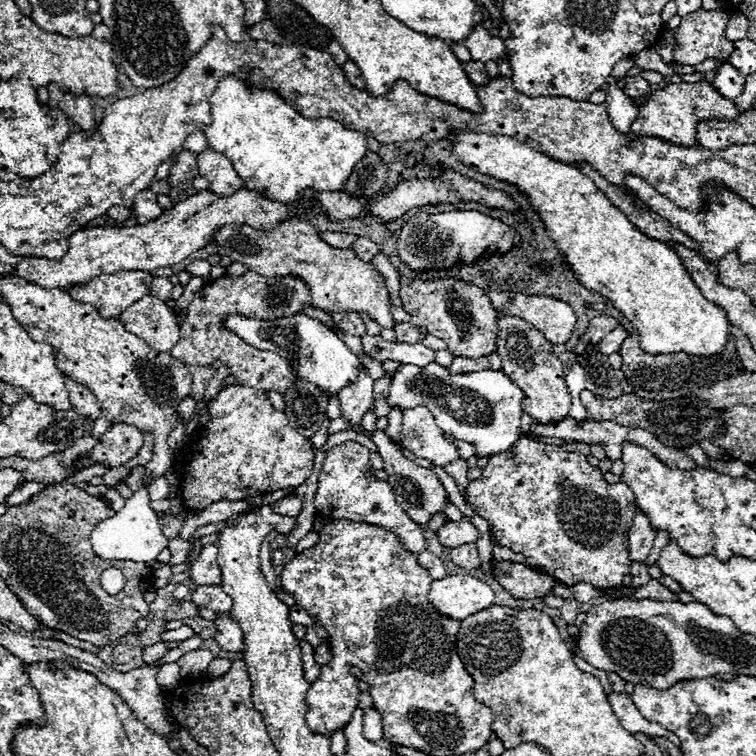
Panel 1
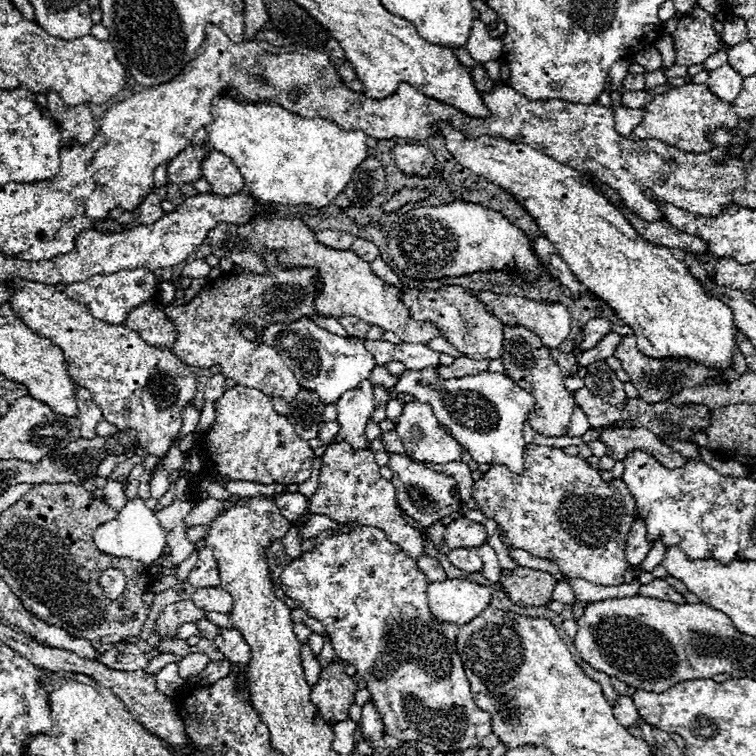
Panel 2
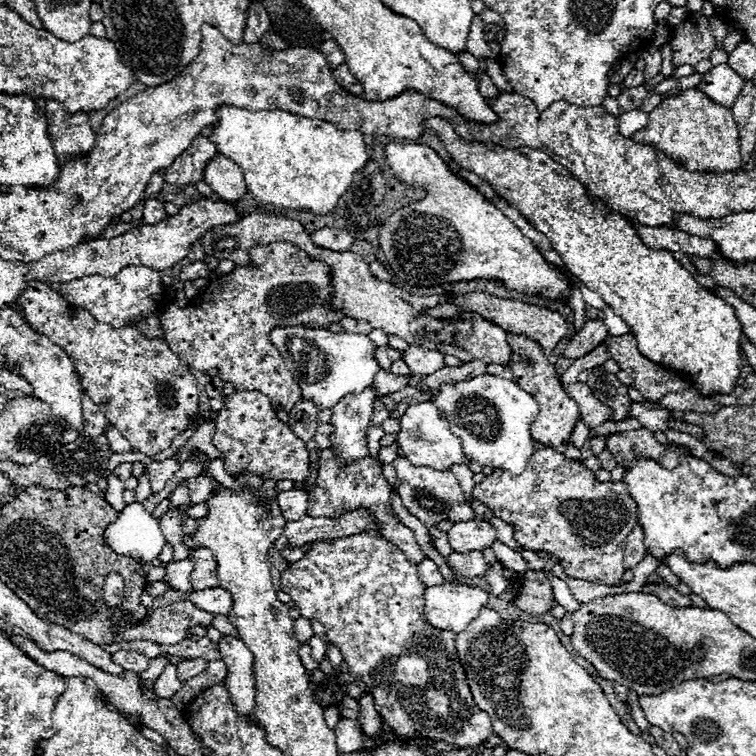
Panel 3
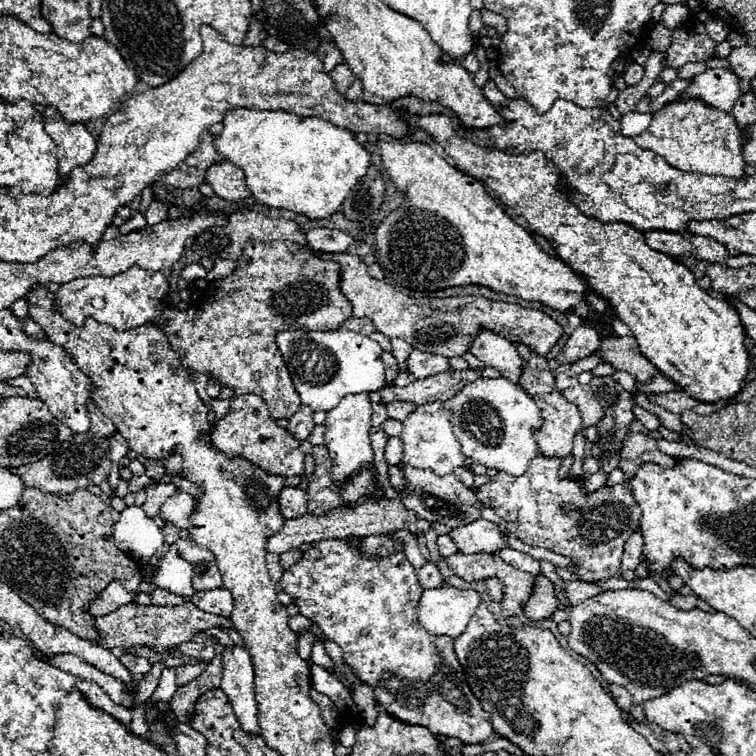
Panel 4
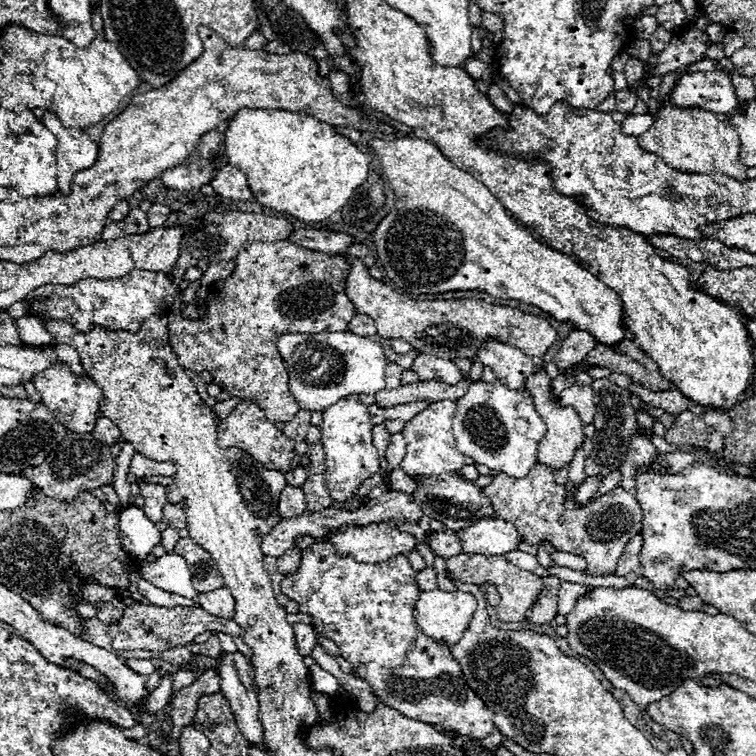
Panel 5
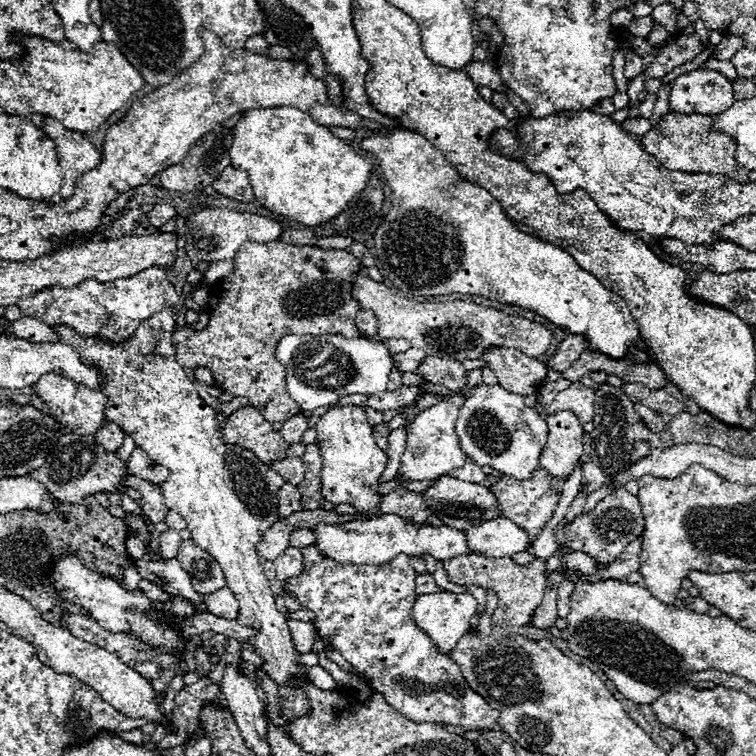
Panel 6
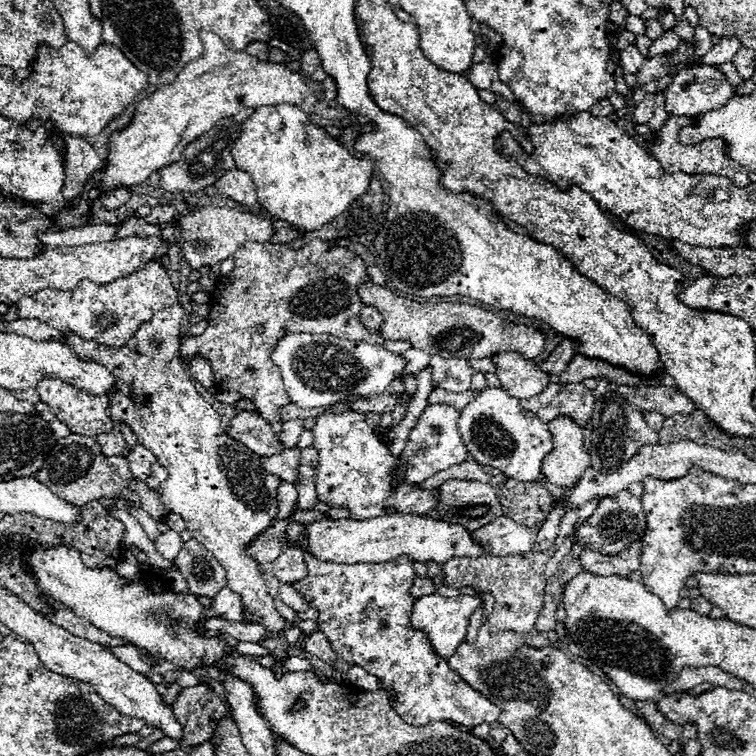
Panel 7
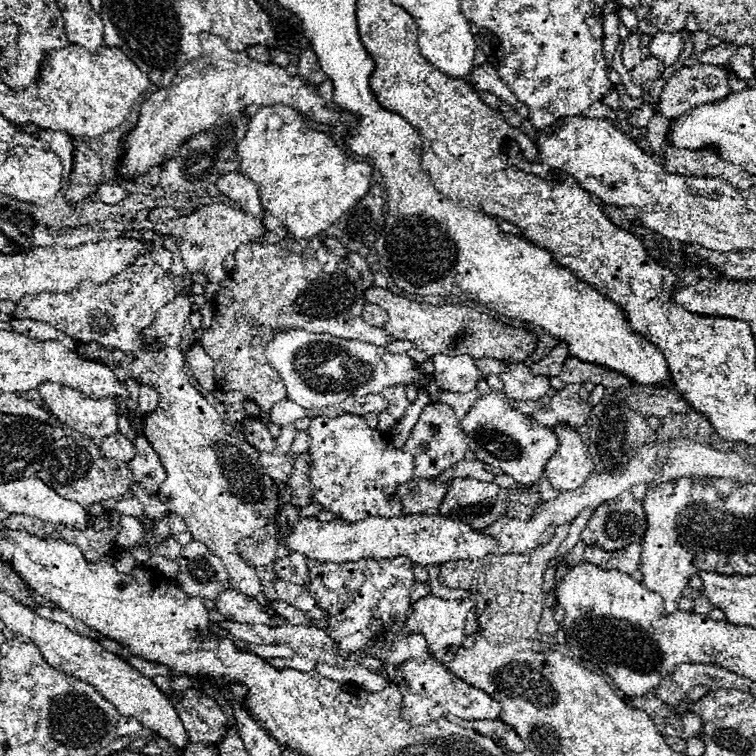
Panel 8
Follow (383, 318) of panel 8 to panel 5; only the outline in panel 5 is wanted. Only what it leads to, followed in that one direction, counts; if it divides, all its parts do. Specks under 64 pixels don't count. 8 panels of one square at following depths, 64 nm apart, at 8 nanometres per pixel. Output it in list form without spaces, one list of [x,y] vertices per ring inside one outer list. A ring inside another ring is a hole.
[[[356,314],[356,318],[350,322],[350,330],[354,334],[372,336],[372,334],[376,334],[376,324],[368,314]]]

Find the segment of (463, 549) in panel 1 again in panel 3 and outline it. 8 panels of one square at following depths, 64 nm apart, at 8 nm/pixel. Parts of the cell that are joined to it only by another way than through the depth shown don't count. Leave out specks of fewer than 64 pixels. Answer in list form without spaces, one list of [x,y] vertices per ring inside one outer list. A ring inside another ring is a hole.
[[[452,552],[450,556],[446,556],[448,566],[466,578],[474,578],[474,576],[484,576],[486,570],[490,568],[490,564],[484,560],[482,552],[468,552],[468,554],[460,554],[460,552]]]

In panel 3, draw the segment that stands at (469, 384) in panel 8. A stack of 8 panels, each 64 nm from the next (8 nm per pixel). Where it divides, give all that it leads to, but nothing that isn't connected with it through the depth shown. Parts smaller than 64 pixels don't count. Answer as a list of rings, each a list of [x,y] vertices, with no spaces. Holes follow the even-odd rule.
[[[414,344],[404,352],[404,362],[408,364],[408,368],[414,376],[428,376],[434,370],[440,370],[442,366],[446,366],[444,356],[440,352],[424,350]]]

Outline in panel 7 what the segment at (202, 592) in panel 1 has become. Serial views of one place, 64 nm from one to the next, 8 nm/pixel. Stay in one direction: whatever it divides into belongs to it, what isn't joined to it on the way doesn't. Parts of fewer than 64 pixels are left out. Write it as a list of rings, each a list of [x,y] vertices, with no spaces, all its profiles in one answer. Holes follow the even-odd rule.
[[[230,588],[220,590],[214,598],[212,598],[212,610],[224,618],[224,620],[238,620],[244,622],[244,606],[242,606],[242,598],[238,594],[234,594]]]

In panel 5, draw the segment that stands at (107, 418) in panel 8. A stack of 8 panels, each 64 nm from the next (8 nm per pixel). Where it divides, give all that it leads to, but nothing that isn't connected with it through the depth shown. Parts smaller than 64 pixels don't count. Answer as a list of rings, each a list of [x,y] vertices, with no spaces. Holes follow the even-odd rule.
[[[54,364],[42,374],[38,374],[38,378],[34,378],[34,386],[42,396],[42,404],[46,404],[54,418],[58,418],[58,422],[62,422],[70,432],[88,434],[94,430],[96,420],[100,416],[102,390],[90,378],[76,378],[68,366]]]

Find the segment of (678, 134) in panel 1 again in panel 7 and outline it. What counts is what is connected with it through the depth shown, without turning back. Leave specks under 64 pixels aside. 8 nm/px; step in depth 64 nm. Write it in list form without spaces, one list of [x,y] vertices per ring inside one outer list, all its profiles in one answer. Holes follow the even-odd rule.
[[[670,116],[664,124],[664,128],[658,132],[658,140],[654,142],[654,138],[648,140],[650,144],[650,150],[652,150],[652,156],[662,164],[662,168],[666,172],[684,172],[684,174],[716,174],[716,176],[724,176],[728,178],[730,182],[734,182],[736,186],[740,188],[746,188],[750,184],[750,178],[748,178],[748,172],[738,166],[734,160],[730,160],[726,154],[724,154],[724,140],[704,140],[702,144],[698,146],[682,146],[676,142],[676,136],[680,132],[680,128],[688,126],[690,122],[694,122],[694,118],[690,116]]]

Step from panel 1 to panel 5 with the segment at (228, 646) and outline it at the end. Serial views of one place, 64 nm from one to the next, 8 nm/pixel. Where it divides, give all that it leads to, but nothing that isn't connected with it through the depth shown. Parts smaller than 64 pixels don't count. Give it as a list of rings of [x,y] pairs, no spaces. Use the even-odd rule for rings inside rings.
[[[240,652],[224,656],[220,666],[220,692],[228,700],[242,736],[250,744],[264,746],[258,690],[250,678],[250,664]]]

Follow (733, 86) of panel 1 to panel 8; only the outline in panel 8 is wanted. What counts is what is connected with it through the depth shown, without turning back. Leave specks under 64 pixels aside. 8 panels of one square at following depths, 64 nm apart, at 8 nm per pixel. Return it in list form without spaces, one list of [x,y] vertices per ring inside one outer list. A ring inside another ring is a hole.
[[[696,64],[696,66],[690,66],[690,68],[680,68],[674,72],[674,76],[670,80],[666,80],[664,88],[662,88],[662,94],[658,98],[658,104],[656,104],[656,112],[662,114],[664,118],[672,120],[676,118],[676,114],[686,114],[690,112],[694,106],[700,106],[704,102],[714,102],[714,100],[722,100],[724,96],[730,94],[730,88],[728,88],[728,74],[724,68],[720,66],[710,66],[710,64]]]

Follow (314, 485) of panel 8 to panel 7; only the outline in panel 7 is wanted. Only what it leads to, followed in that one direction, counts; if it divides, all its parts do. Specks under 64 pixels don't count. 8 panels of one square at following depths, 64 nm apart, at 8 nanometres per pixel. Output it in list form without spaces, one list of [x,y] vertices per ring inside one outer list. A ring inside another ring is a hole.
[[[324,412],[316,418],[312,430],[314,448],[318,450],[316,468],[316,496],[330,508],[346,508],[352,520],[366,520],[372,516],[394,514],[394,508],[386,508],[386,498],[394,492],[392,482],[402,480],[406,466],[400,456],[394,456],[384,442],[378,440],[374,428],[368,426],[364,414]]]

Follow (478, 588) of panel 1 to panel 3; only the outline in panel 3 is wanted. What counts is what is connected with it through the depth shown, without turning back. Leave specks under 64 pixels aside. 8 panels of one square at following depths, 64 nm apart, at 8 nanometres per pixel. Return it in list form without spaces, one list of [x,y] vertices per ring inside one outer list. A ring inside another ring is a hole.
[[[444,582],[442,586],[424,590],[424,618],[436,630],[452,630],[458,634],[466,630],[486,602],[488,592],[480,588]]]

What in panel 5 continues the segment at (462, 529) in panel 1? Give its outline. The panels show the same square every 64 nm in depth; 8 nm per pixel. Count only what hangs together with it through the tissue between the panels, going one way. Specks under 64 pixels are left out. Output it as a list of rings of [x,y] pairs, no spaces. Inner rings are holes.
[[[502,518],[478,520],[476,524],[460,530],[460,538],[464,552],[492,554],[492,556],[502,556],[506,552],[512,552],[520,542],[524,542],[518,528]]]

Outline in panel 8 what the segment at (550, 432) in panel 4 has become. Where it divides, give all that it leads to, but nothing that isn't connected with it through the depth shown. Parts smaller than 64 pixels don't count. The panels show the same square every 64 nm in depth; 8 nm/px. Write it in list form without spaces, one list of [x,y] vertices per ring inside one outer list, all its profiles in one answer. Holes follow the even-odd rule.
[[[558,424],[552,430],[558,434],[560,446],[546,464],[544,478],[560,492],[574,490],[594,470],[588,448],[572,428]]]

